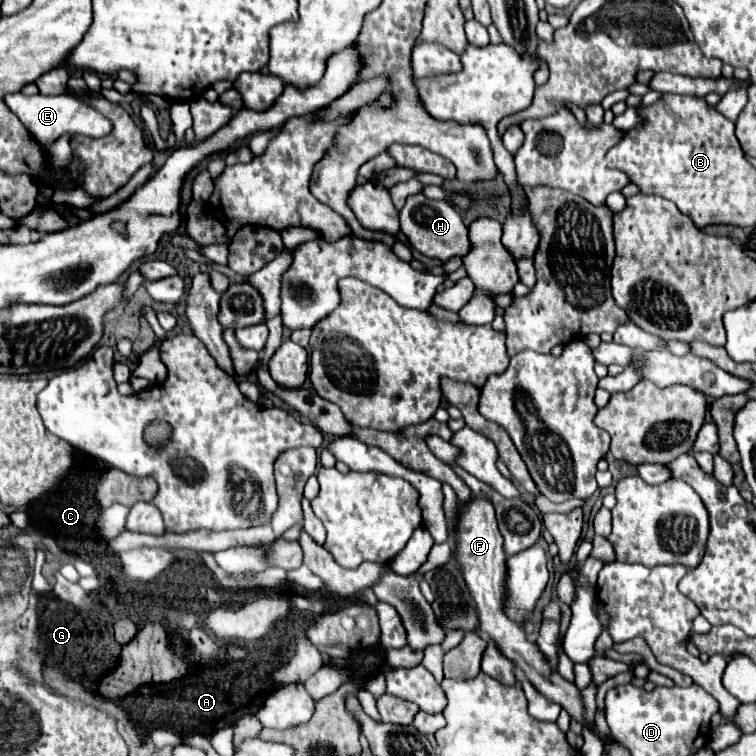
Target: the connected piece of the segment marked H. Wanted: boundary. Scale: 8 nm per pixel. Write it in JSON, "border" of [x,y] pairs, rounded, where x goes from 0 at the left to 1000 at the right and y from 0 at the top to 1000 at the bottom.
{"border":[[[561,257],[540,259],[529,278],[529,307],[540,315],[542,325],[561,339],[582,341],[585,347],[595,344],[598,339],[614,339],[622,331],[619,302],[611,294],[608,280],[593,270],[590,265],[571,265]]]}

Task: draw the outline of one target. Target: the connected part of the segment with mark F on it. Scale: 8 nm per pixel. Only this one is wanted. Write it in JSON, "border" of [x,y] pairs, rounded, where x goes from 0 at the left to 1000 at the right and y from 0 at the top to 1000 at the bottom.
{"border":[[[630,659],[608,672],[608,685],[606,685],[606,698],[603,698],[603,738],[611,749],[614,767],[624,783],[627,799],[632,804],[632,817],[635,817],[635,833],[648,839],[648,844],[659,852],[664,865],[677,873],[685,884],[696,889],[696,897],[717,915],[722,923],[738,929],[743,937],[751,939],[751,944],[762,952],[770,955],[770,926],[767,915],[759,905],[749,902],[735,886],[730,886],[712,860],[706,849],[696,847],[693,831],[688,831],[683,823],[672,820],[664,810],[664,791],[667,791],[667,765],[669,765],[669,733],[664,728],[664,709],[656,693],[653,683],[653,669],[640,661]]]}

